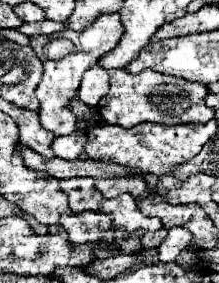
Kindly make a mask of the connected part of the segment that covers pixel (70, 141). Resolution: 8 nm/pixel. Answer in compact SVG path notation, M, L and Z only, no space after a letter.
M73 132L69 136L57 136L53 140L53 152L59 158L73 160L73 158L83 154L85 142L87 142L87 134L85 132Z

